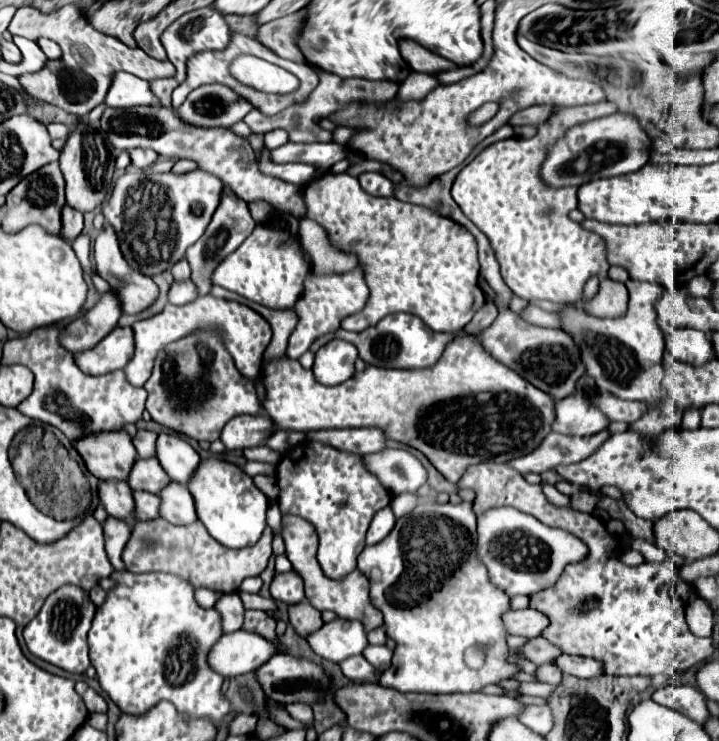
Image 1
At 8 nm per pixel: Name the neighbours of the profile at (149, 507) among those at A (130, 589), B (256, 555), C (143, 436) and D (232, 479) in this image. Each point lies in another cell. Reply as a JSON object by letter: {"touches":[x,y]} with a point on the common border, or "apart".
{"A":"apart","B":{"touches":[147,519]},"C":"apart","D":"apart"}

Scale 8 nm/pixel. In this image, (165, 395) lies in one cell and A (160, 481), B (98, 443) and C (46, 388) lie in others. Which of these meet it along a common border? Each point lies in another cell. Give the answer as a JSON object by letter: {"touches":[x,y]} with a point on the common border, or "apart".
{"A":"apart","B":"apart","C":{"touches":[147,396]}}

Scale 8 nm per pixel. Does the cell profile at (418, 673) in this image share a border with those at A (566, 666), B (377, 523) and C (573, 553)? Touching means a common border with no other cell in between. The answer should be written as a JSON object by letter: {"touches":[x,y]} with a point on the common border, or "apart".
{"A":"apart","B":{"touches":[383,537]},"C":{"touches":[483,563]}}

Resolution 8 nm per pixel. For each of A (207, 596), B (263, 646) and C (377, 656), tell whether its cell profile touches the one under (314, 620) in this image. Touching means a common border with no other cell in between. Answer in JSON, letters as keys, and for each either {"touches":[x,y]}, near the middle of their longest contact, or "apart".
{"A":"apart","B":"apart","C":"apart"}

